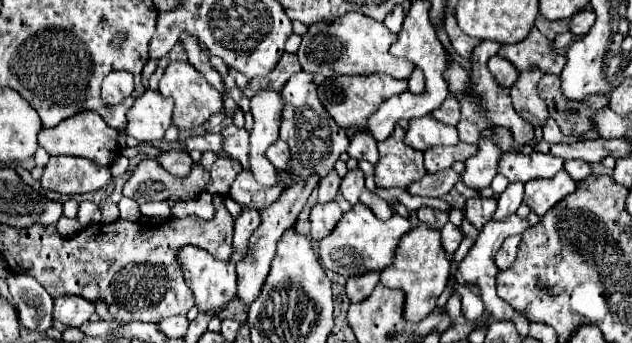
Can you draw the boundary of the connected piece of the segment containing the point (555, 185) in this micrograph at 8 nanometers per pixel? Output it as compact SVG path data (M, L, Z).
M559 171L553 179L535 179L525 183L525 195L523 203L537 213L539 217L545 215L555 203L559 203L563 197L567 197L571 191L575 191L577 183L567 175L567 171Z

